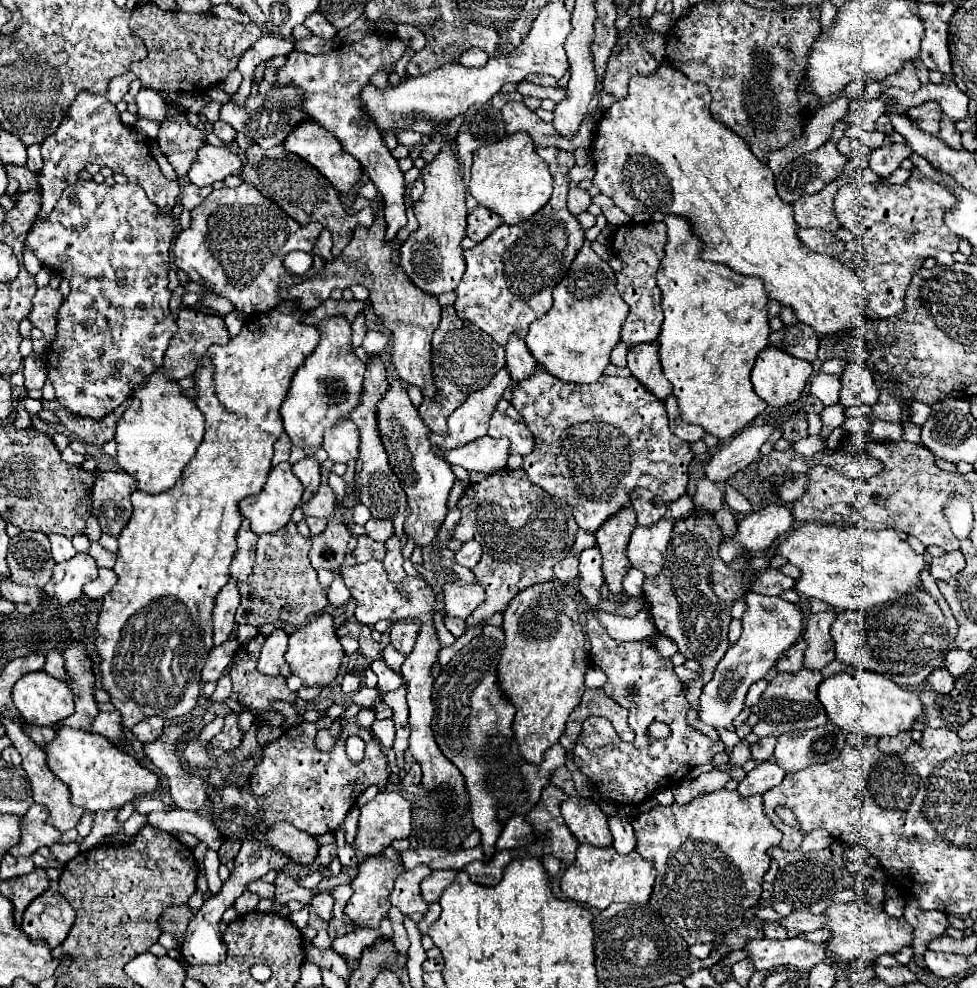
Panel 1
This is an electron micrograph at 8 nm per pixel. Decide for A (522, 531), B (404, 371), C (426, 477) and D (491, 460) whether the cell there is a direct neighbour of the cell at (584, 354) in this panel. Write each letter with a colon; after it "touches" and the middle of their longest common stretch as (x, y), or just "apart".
A: apart
B: apart
C: apart
D: apart

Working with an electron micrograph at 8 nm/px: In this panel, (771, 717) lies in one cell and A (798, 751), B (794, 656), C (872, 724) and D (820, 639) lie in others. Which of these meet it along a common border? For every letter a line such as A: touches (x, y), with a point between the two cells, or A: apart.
A: touches (803, 729)
B: touches (789, 672)
C: touches (821, 701)
D: touches (811, 668)

